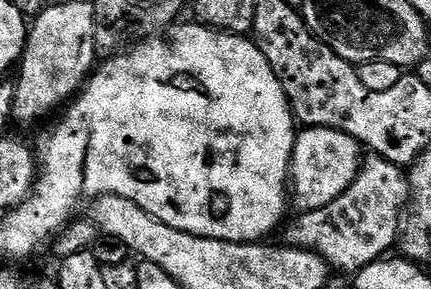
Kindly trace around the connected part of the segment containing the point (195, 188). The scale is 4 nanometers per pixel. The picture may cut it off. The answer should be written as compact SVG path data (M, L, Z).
M177 23L163 30L159 35L149 37L147 41L131 46L127 51L120 51L109 56L105 60L108 62L104 66L101 64L89 76L82 92L67 106L68 112L63 114L66 127L70 131L83 130L89 141L84 169L84 192L92 199L105 195L130 199L154 219L158 219L178 231L188 232L190 235L219 241L260 243L267 238L264 237L267 233L275 231L276 224L284 217L284 197L286 201L298 125L293 118L292 109L288 106L288 97L282 91L282 83L278 83L278 75L274 75L266 55L262 55L255 40L244 35L225 33L199 23L191 24Z

